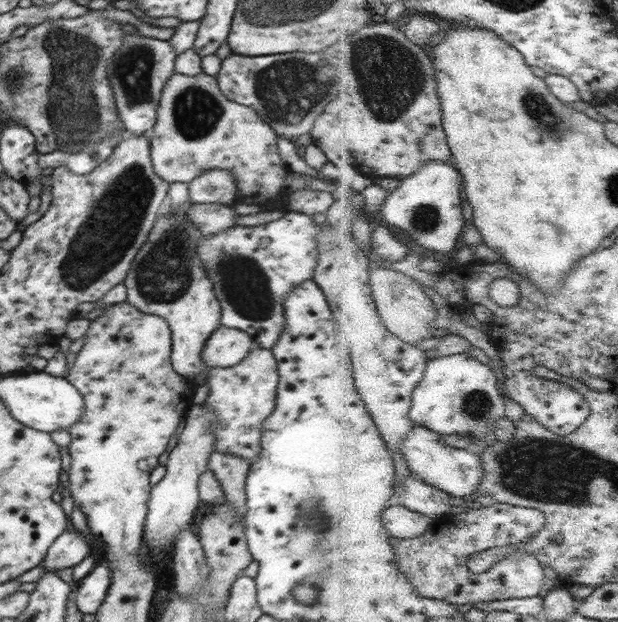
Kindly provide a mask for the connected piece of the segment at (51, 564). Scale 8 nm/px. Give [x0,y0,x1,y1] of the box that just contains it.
[42,530,91,570]

